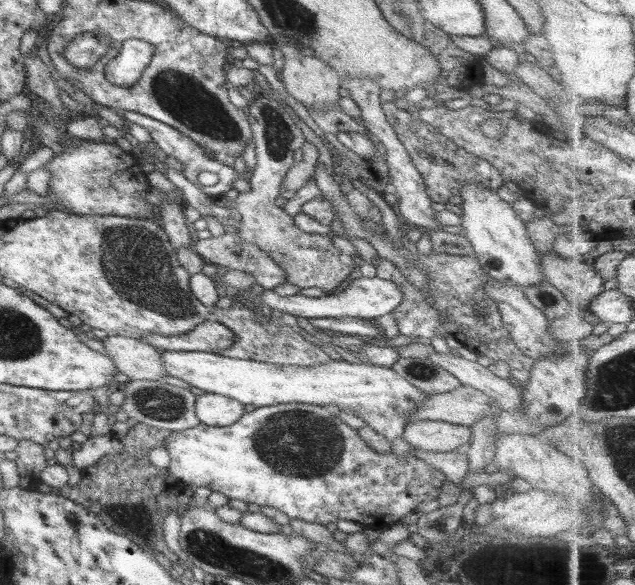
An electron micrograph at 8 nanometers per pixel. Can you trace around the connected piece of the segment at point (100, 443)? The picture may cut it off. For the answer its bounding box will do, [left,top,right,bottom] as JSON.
[71,433,122,471]

